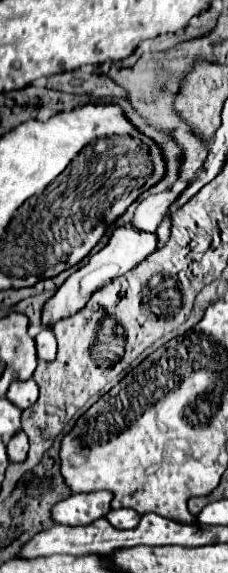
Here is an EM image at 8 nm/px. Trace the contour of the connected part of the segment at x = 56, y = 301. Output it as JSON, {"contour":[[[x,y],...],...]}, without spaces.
{"contour":[[[125,225],[125,227],[115,227],[109,243],[97,251],[95,255],[91,255],[89,263],[83,265],[81,269],[77,269],[59,289],[57,293],[45,303],[43,307],[43,325],[53,325],[55,321],[69,317],[73,313],[77,313],[79,309],[83,309],[83,305],[89,301],[91,293],[95,289],[101,289],[103,285],[107,285],[109,281],[113,281],[115,277],[127,273],[129,269],[133,269],[135,265],[139,265],[143,261],[143,257],[147,257],[149,253],[153,253],[157,249],[157,237],[155,233],[147,233],[147,231],[139,231],[133,225]]]}

